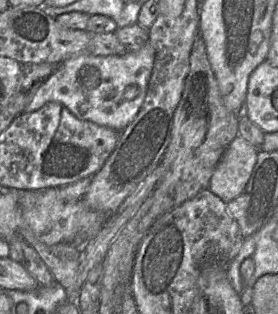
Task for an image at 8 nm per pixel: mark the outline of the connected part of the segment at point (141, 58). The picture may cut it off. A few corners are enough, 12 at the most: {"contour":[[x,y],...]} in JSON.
{"contour":[[75,54],[23,112],[48,102],[122,131],[139,112],[155,60]]}

